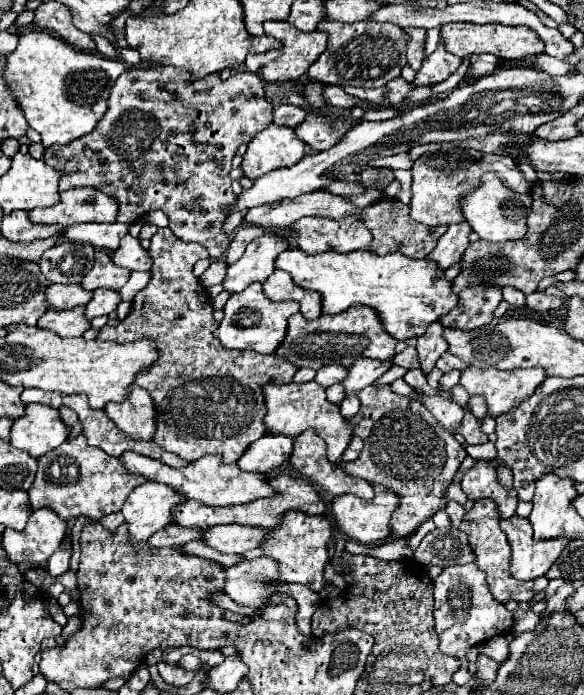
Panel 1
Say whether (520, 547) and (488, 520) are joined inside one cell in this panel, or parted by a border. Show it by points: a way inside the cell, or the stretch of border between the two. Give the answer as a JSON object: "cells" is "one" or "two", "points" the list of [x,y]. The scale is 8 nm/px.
{"cells":"two","points":[[502,519],[499,524],[501,530],[506,534],[511,547],[509,572],[515,580],[521,582],[532,581]]}

